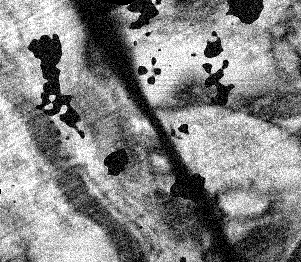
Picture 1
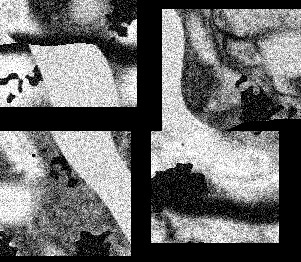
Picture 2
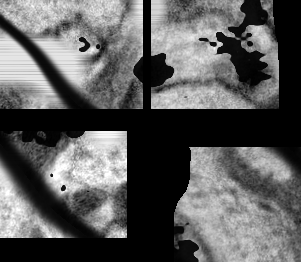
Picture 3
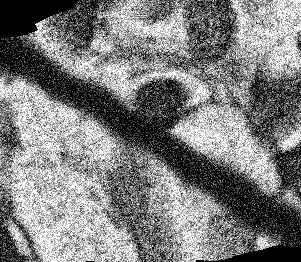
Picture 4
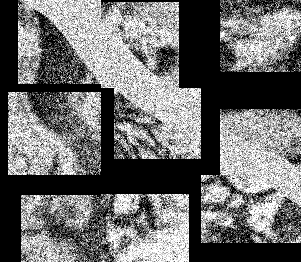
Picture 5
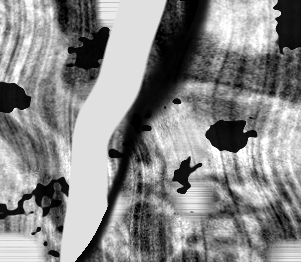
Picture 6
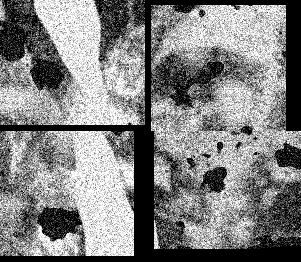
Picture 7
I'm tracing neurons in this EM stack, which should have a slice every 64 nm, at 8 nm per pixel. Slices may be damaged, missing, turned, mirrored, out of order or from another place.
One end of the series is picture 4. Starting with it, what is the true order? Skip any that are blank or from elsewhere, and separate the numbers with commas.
4, 5, 3, 2, 1, 6, 7

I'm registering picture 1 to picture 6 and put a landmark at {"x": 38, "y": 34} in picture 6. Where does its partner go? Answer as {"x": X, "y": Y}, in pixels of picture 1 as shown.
{"x": 42, "y": 16}

